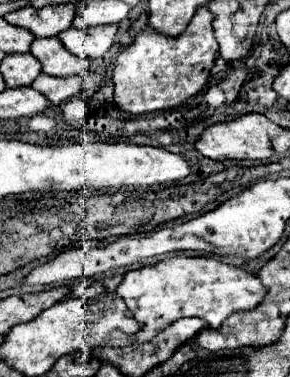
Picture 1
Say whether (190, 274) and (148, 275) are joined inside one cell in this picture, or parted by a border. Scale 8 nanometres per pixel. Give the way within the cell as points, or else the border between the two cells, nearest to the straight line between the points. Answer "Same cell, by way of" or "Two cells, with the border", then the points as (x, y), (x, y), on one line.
Same cell, by way of (169, 274)

